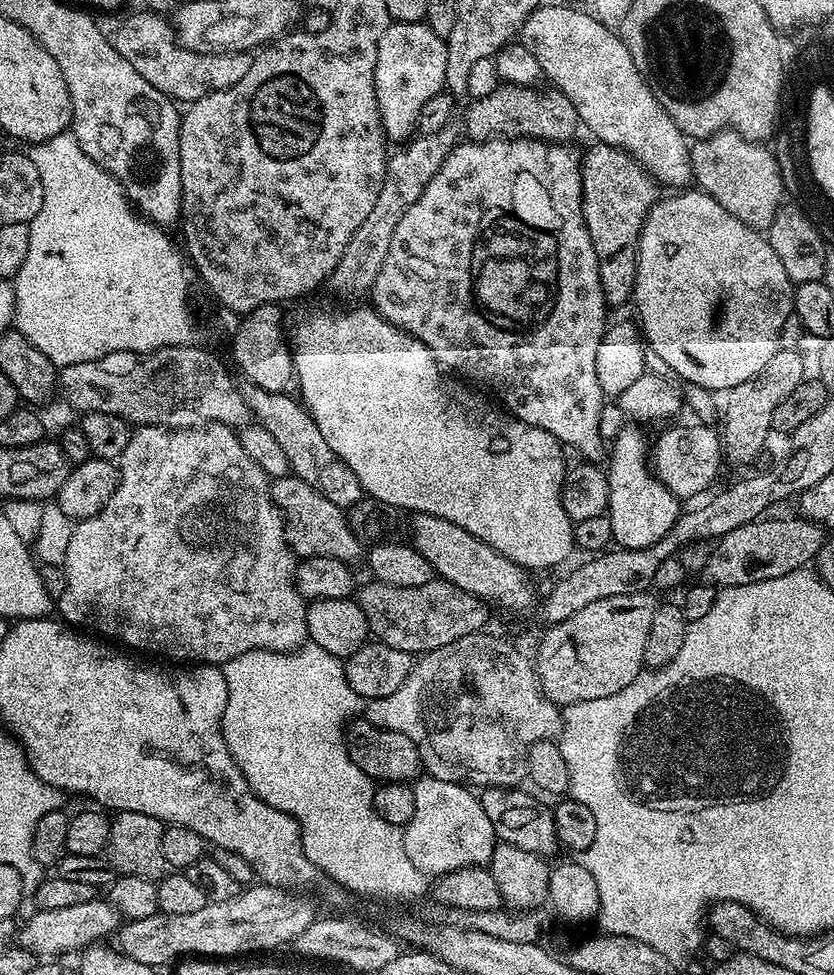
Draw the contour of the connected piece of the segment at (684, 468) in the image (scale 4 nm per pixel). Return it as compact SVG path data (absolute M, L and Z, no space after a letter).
M692 422L689 428L684 424L676 424L654 440L656 477L678 498L696 496L706 491L715 482L720 472L720 459L723 461L725 456L721 433L715 427L699 422Z

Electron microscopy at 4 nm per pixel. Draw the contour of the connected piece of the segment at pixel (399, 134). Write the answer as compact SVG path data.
M389 23L386 34L378 42L378 62L374 70L374 90L378 98L380 121L389 141L404 142L416 132L418 110L434 94L445 91L446 40L434 34L427 23Z

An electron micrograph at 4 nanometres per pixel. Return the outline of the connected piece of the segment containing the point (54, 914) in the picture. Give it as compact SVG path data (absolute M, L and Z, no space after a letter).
M104 898L82 902L82 906L65 906L58 910L41 908L33 913L25 924L19 925L18 944L38 958L60 958L56 956L64 956L67 952L79 953L89 944L111 937L122 923L120 913Z

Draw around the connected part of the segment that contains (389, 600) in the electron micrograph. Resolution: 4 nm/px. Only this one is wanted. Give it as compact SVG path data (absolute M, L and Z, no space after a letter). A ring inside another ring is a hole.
M433 578L426 582L426 586L390 586L386 582L374 579L369 579L367 583L361 588L359 585L358 602L362 606L362 614L366 614L369 633L379 643L394 646L394 650L413 654L433 652L442 646L450 646L450 642L458 642L458 638L466 638L466 634L481 631L487 625L484 623L488 620L489 605L474 594L445 580Z

